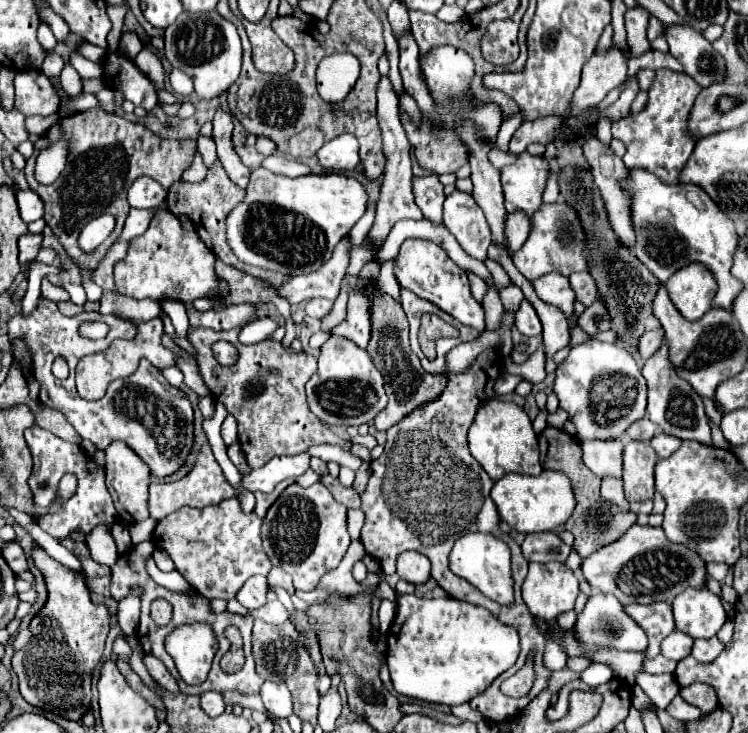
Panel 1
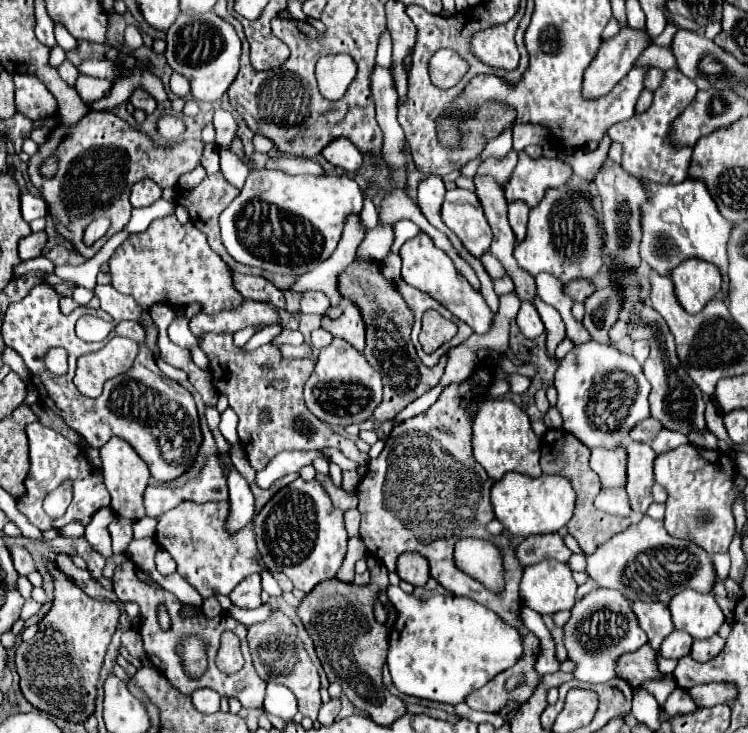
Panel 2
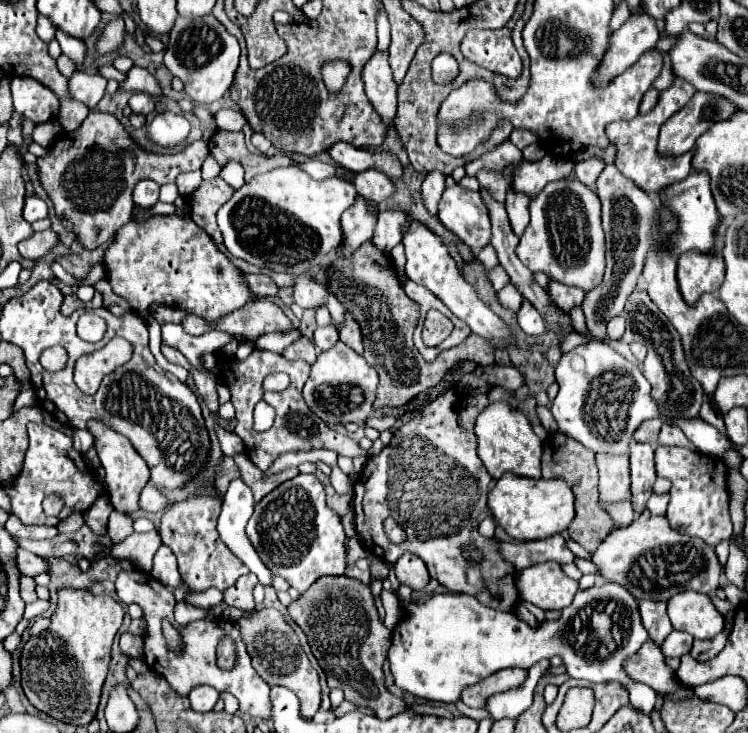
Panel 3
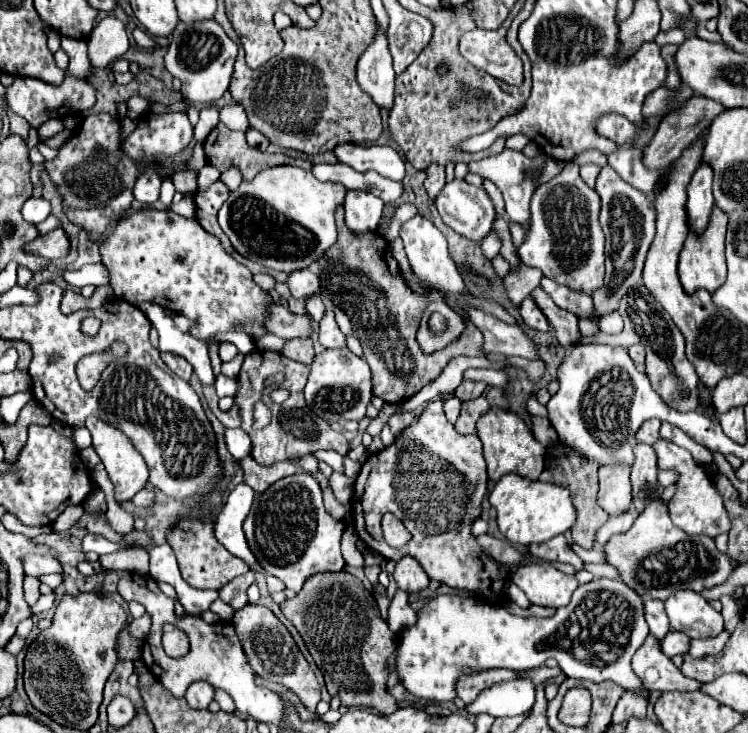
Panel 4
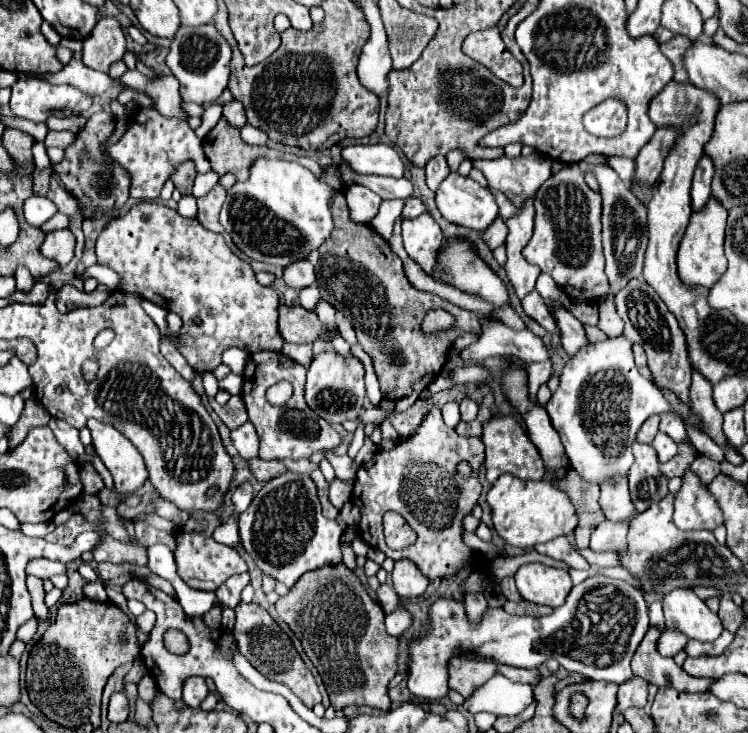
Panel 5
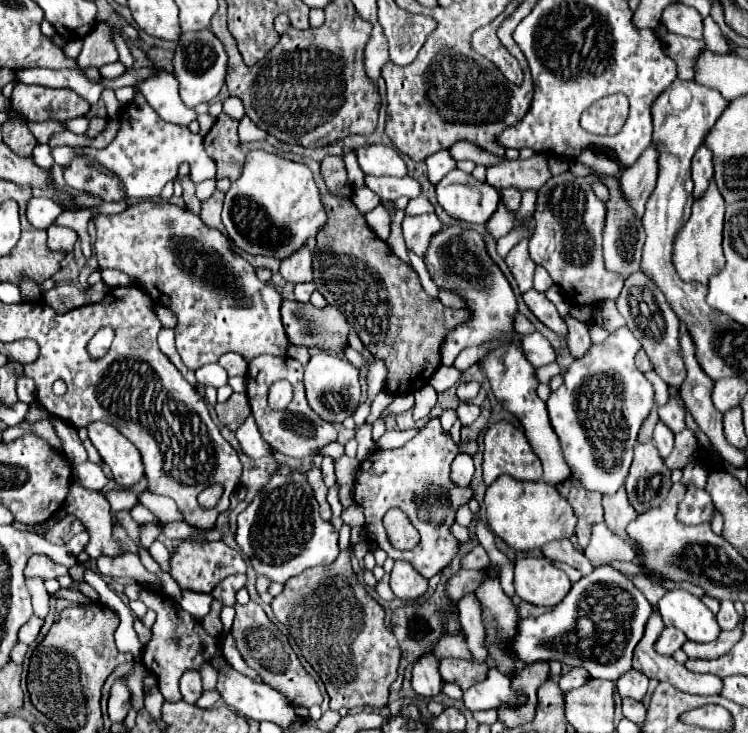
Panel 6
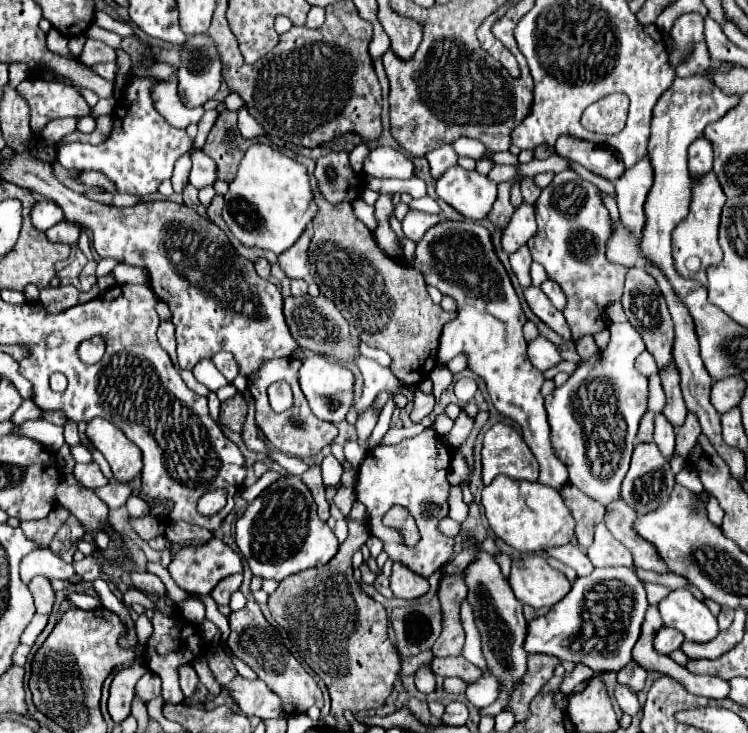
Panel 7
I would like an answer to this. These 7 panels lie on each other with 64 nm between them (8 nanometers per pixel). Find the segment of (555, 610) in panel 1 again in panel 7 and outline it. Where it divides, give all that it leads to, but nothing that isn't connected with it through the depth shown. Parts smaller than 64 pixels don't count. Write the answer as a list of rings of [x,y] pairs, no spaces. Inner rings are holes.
[[[526,556],[512,560],[508,578],[514,596],[534,608],[550,608],[570,590],[570,580],[554,570],[542,556]]]

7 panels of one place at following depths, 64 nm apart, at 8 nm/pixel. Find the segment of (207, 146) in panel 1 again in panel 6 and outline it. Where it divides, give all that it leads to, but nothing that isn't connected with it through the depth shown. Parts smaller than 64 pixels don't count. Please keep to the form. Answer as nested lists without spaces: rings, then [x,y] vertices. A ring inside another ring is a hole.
[[[204,180],[204,182],[200,182],[200,184],[196,184],[196,196],[204,202],[204,200],[208,200],[212,194],[214,194],[214,184],[216,184],[216,180]]]

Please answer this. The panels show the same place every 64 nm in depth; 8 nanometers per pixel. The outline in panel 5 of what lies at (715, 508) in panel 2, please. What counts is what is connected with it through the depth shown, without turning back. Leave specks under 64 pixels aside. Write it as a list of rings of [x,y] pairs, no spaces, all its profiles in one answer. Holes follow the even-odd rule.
[[[658,430],[658,434],[656,434],[656,438],[654,438],[652,446],[656,448],[660,462],[670,460],[670,458],[678,452],[678,450],[676,450],[676,442],[674,442],[668,434],[664,434],[664,432],[660,432],[660,430]],[[686,472],[682,480],[682,488],[674,502],[674,524],[682,530],[714,530],[716,524],[722,524],[722,512],[718,504],[708,488],[700,484],[698,476]]]

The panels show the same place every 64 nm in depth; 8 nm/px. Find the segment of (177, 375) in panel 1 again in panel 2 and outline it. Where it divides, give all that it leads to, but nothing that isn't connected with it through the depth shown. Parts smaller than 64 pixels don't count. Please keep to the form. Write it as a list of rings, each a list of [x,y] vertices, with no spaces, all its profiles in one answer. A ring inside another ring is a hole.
[[[158,358],[158,368],[168,376],[168,378],[172,378],[172,380],[178,380],[178,382],[184,382],[186,380],[186,372],[184,370],[180,370],[180,368],[174,368],[174,366],[170,366],[170,364],[166,364],[164,360],[160,360]]]

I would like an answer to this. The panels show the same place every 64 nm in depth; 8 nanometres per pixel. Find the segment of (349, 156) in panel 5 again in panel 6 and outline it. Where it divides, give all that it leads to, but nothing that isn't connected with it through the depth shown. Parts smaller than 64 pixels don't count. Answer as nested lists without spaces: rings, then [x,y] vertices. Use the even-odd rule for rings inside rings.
[[[372,144],[356,148],[358,164],[366,176],[406,176],[408,168],[400,152],[386,144]]]

